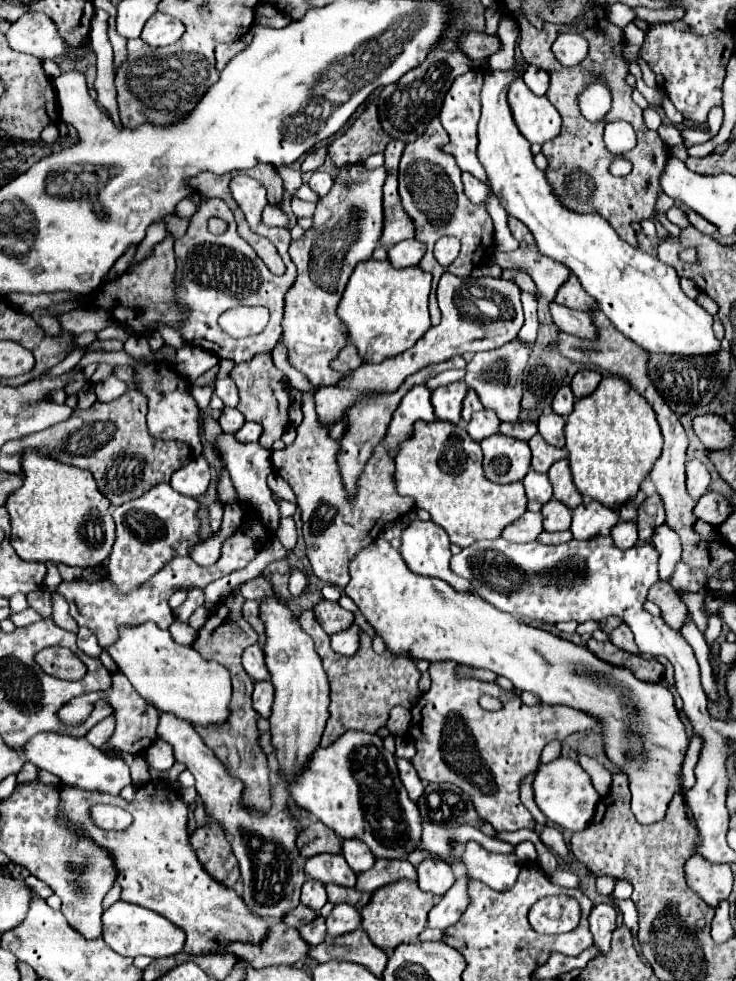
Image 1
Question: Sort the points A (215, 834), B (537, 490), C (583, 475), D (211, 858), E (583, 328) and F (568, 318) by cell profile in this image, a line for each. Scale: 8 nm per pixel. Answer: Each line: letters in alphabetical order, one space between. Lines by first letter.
A D
B
C
E F

